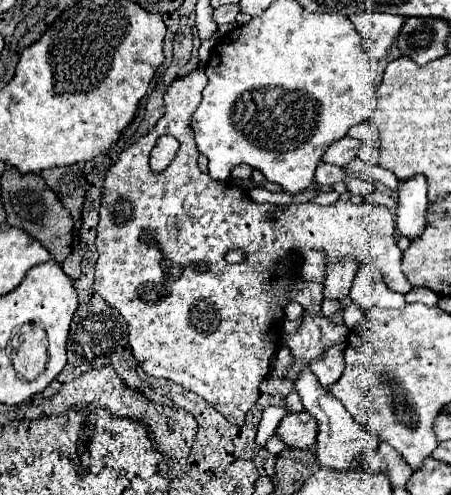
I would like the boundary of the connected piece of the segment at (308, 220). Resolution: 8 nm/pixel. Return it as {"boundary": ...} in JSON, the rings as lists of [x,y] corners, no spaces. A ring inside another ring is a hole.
{"boundary":[[[202,68],[176,78],[164,94],[166,114],[144,138],[124,150],[118,162],[106,172],[100,222],[96,228],[98,262],[94,288],[128,322],[130,348],[146,374],[172,380],[186,390],[196,392],[230,424],[242,426],[248,410],[262,394],[258,386],[272,370],[272,356],[282,346],[284,304],[290,302],[288,288],[292,288],[298,280],[304,280],[300,276],[300,262],[306,252],[324,252],[326,266],[338,260],[356,262],[360,266],[372,264],[382,272],[388,288],[400,294],[410,292],[412,286],[400,268],[402,252],[396,246],[396,222],[388,208],[370,200],[362,204],[338,200],[330,206],[318,206],[312,202],[288,206],[268,202],[258,204],[246,190],[234,186],[232,182],[218,182],[200,172],[190,118],[198,102],[202,102],[200,96],[206,82],[208,78]],[[164,134],[178,138],[180,150],[174,162],[164,172],[156,174],[150,170],[148,158],[150,150]],[[230,250],[242,250],[244,260],[240,264],[226,262],[224,256]]]}

